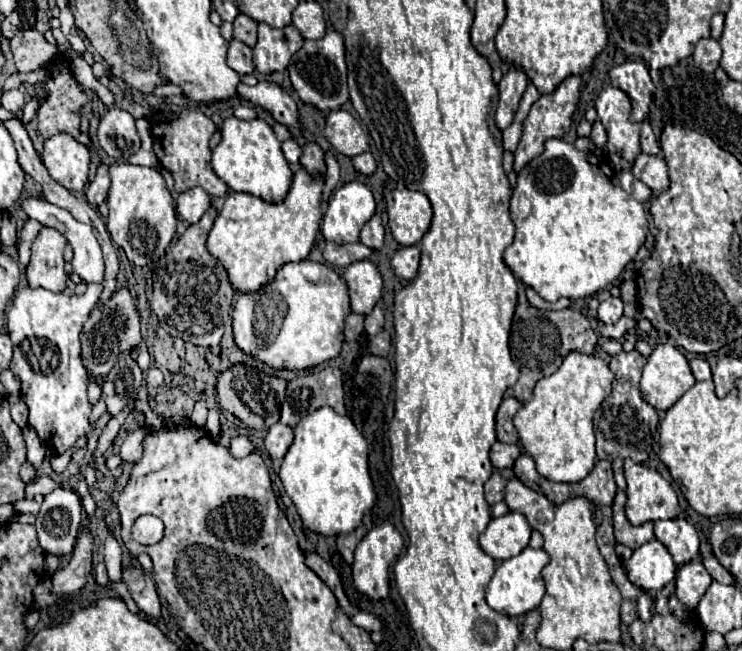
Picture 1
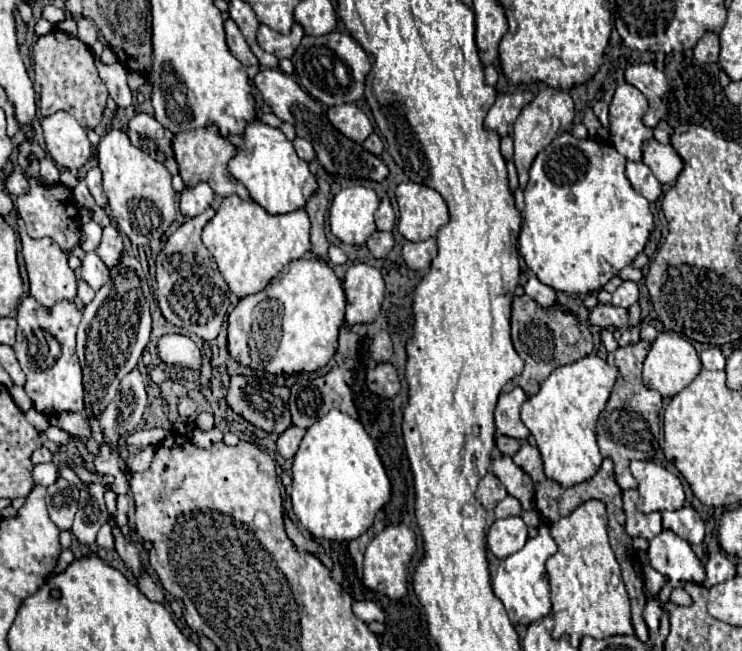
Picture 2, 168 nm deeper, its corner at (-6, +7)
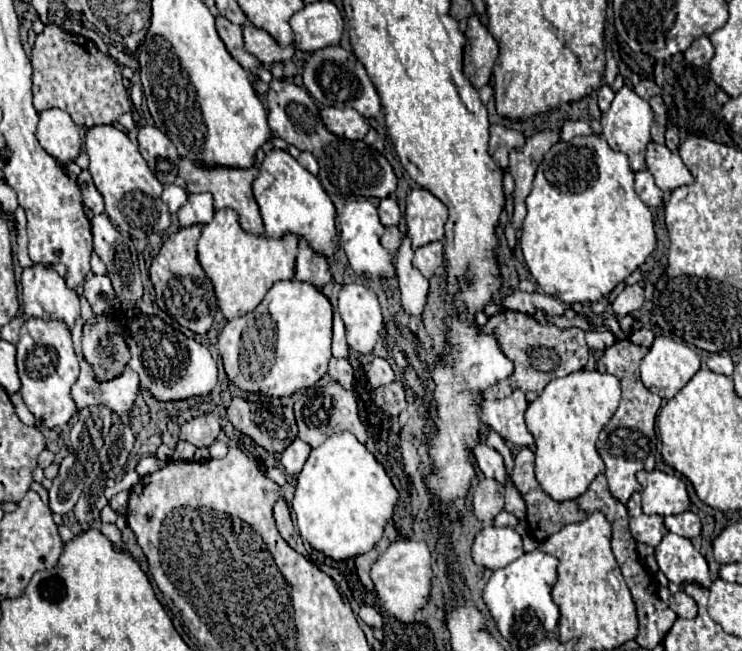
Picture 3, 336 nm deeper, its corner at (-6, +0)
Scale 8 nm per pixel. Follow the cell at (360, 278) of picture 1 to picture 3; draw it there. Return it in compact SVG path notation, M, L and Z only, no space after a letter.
M345 284L339 292L337 310L345 324L349 350L355 354L373 352L379 332L383 330L383 316L377 296L363 284Z

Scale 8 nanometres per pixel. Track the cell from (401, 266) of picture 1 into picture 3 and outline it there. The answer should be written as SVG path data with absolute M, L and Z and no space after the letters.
M431 242L427 246L421 246L415 250L415 258L413 258L415 268L421 270L421 274L425 278L431 278L443 264L445 264L445 256L443 256L443 242Z

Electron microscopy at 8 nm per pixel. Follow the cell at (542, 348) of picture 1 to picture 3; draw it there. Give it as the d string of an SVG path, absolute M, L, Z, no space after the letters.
M501 310L493 314L481 332L495 334L501 352L513 362L515 370L507 378L511 388L519 388L525 392L527 400L533 402L543 388L561 376L569 376L573 372L583 370L589 358L589 346L585 342L585 334L581 328L557 328L553 324L541 324L533 316L513 310Z

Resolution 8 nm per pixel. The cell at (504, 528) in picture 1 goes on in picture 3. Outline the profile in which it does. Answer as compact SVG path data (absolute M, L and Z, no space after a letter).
M489 526L475 534L471 546L471 558L475 564L485 566L489 570L503 568L523 556L521 536L513 528L497 528Z

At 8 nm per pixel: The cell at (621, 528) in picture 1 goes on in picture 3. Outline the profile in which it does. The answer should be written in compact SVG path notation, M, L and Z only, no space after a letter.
M633 492L631 500L627 502L627 510L629 510L629 526L631 526L633 538L637 542L657 546L661 542L661 538L667 534L667 528L663 526L663 518L657 514L653 514L653 516L643 514L639 492Z

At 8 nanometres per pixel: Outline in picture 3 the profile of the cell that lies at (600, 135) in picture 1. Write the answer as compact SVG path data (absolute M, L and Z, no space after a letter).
M603 84L601 90L599 90L599 108L601 108L601 112L607 112L613 96L615 96L615 94L613 94L611 86L609 86L609 84Z

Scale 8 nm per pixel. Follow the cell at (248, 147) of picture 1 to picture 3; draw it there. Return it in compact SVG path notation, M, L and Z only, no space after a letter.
M271 150L261 162L259 176L253 182L253 194L261 208L261 218L265 224L265 234L269 238L283 238L285 234L295 234L309 244L309 248L323 256L329 264L337 254L335 246L335 206L319 180L307 172L289 152Z

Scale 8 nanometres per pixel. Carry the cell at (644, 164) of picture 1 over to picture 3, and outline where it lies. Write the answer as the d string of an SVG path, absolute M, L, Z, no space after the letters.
M655 142L647 144L647 170L653 174L655 184L663 192L671 192L683 184L693 182L693 176L679 158L679 154Z

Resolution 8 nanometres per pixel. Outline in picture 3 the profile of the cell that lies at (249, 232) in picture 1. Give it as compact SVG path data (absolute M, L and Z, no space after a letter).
M233 210L215 212L215 218L201 228L197 258L207 278L213 282L217 306L227 320L251 312L277 280L293 278L297 244L299 238L293 234L287 234L279 240L267 236L251 236L241 230Z

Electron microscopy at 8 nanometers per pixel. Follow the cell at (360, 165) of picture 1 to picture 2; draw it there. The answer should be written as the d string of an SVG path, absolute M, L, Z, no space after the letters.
M373 133L373 135L369 135L369 137L365 139L363 149L365 149L365 151L369 151L369 153L373 153L375 157L379 157L379 155L381 155L381 151L383 151L383 143L381 143L381 139Z

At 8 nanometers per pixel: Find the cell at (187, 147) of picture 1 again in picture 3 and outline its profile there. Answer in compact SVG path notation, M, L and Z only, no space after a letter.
M185 158L179 162L179 176L185 178L187 192L209 192L209 194L213 194L215 210L233 208L237 212L237 216L239 216L241 228L247 234L263 236L265 234L263 220L261 220L259 206L257 206L257 202L253 198L253 190L251 190L257 174L259 174L259 168L255 168L255 166L253 168L247 168L247 170L241 170L241 168L213 168L213 170L207 170L203 166L195 166L193 162L189 162Z

